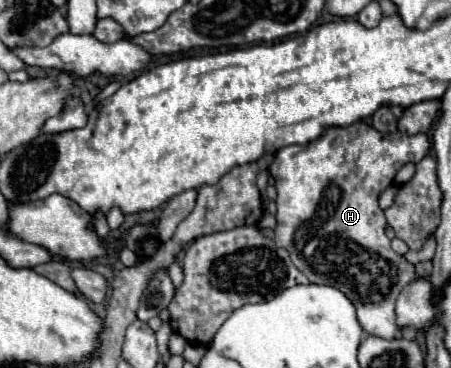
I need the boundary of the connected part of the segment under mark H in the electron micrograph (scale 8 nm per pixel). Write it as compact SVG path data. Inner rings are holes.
M354 122L346 128L330 128L318 140L308 144L284 146L276 152L276 160L270 166L274 186L278 190L278 212L274 242L282 246L294 266L312 282L338 288L356 308L358 322L364 332L386 340L402 338L404 328L396 322L396 300L404 286L422 278L414 264L402 254L396 254L386 236L386 218L378 206L378 196L394 182L396 172L412 162L418 164L430 152L430 138L426 134L408 136L404 132L382 134L366 122Z

